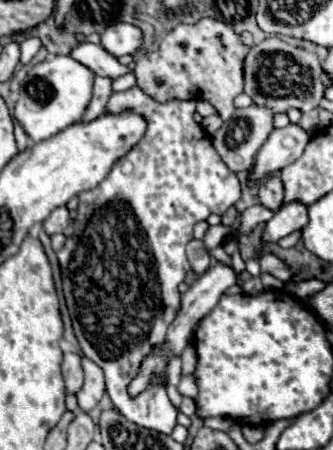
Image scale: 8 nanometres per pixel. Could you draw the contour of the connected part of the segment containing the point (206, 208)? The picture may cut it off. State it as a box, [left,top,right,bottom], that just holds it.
[57,86,241,434]

